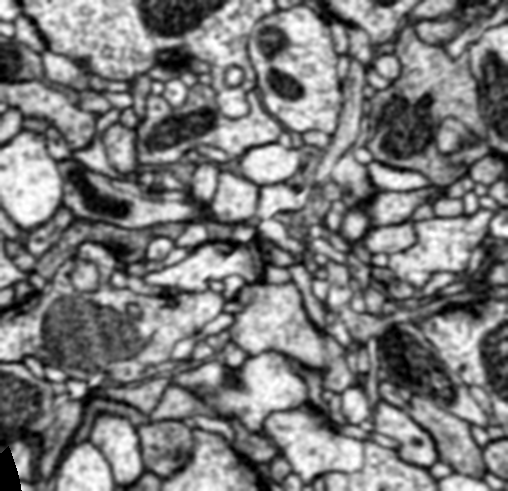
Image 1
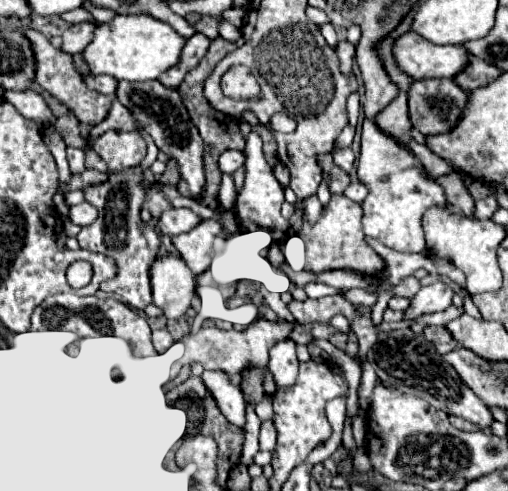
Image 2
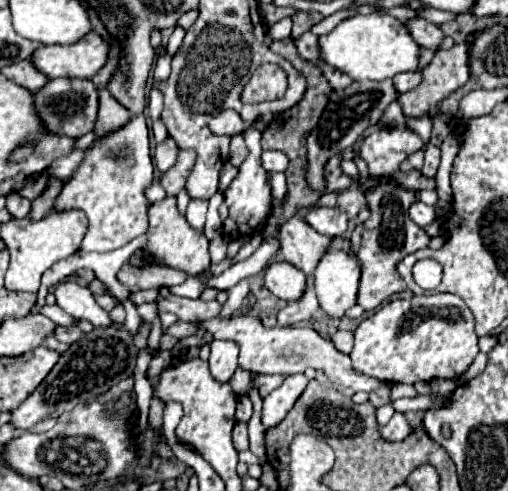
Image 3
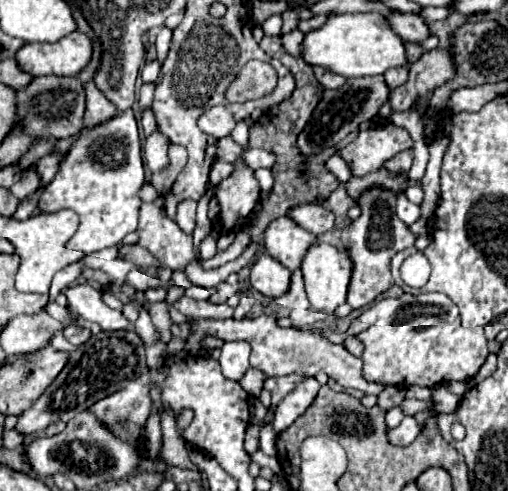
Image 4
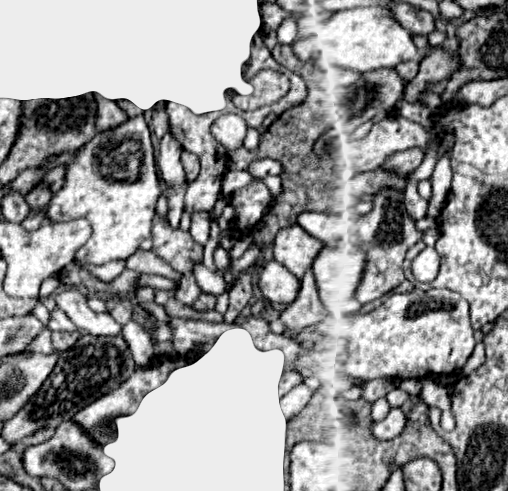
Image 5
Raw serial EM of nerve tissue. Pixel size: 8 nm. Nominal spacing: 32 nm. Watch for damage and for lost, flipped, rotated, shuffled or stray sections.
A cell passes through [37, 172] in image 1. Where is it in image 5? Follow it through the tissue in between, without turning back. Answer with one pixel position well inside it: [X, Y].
[366, 38]

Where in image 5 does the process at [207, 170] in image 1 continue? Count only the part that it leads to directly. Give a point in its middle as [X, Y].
[329, 229]

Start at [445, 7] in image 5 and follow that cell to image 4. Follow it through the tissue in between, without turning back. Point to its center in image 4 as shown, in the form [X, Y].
[432, 14]

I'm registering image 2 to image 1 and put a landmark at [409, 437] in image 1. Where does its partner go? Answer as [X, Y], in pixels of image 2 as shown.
[481, 342]

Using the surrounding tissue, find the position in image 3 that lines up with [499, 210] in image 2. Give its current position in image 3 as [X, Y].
[8, 210]

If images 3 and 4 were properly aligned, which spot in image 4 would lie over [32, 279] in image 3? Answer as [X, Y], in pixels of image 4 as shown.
[43, 281]

